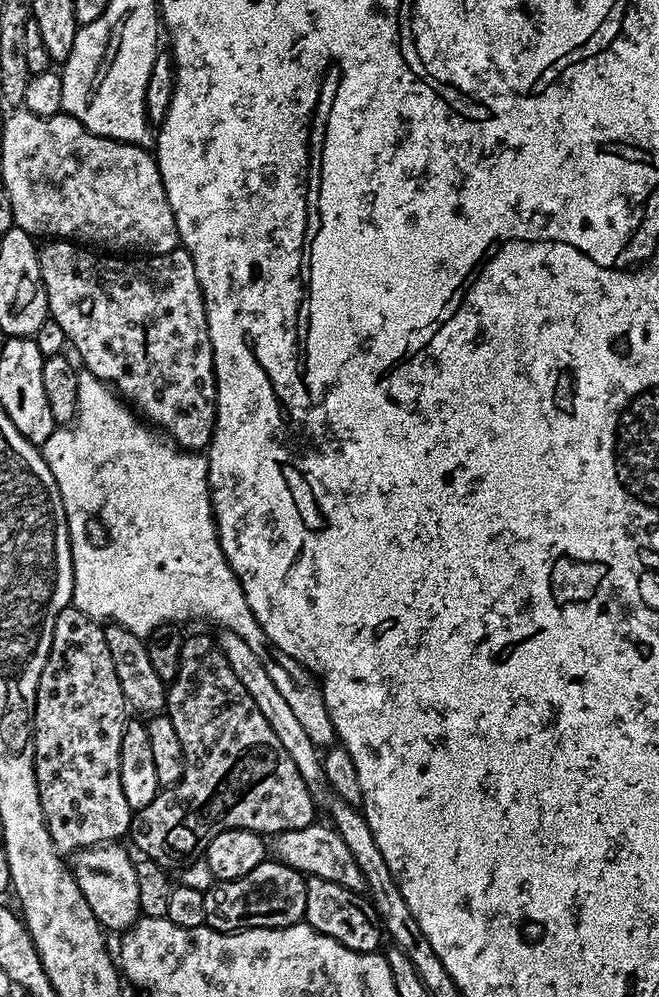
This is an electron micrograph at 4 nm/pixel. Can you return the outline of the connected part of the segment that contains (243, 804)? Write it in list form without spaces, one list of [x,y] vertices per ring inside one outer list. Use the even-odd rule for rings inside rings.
[[[191,636],[182,646],[178,674],[167,685],[166,715],[174,722],[174,730],[184,743],[184,776],[170,788],[161,788],[150,806],[135,809],[130,840],[136,843],[141,857],[171,869],[172,851],[196,852],[222,830],[245,828],[261,834],[279,834],[304,828],[317,819],[317,801],[313,800],[302,774],[294,766],[294,758],[286,754],[278,734],[270,730],[270,722],[262,718],[262,710],[254,706],[254,698],[246,694],[246,686],[234,678],[230,662],[222,654],[219,643],[208,636]]]

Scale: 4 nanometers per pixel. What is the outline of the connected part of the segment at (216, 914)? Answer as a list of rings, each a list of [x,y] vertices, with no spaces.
[[[265,862],[254,873],[256,884],[244,880],[216,882],[204,893],[206,925],[219,932],[239,932],[246,928],[285,928],[304,920],[306,880],[287,864]]]

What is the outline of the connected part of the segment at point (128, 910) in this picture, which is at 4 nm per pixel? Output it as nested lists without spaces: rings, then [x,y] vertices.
[[[116,842],[95,844],[93,848],[81,848],[74,856],[74,875],[82,890],[82,898],[86,898],[100,927],[115,934],[127,932],[142,915],[138,902],[136,866],[133,857],[128,857],[127,850],[120,846]]]

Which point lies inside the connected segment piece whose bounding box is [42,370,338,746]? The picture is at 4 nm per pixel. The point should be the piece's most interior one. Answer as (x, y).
(145, 551)

